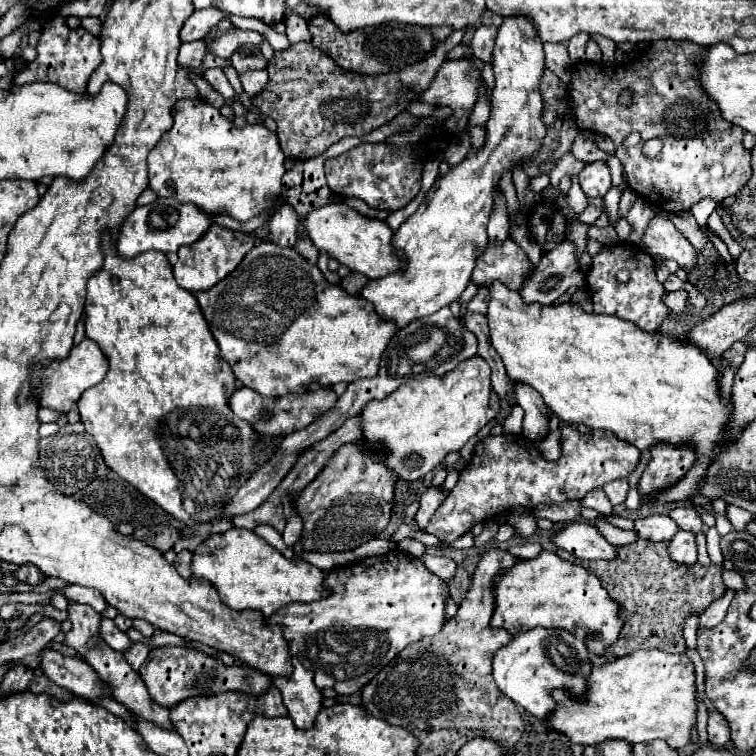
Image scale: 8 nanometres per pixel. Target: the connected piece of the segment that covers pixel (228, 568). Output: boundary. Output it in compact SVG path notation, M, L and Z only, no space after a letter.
M231 528L203 540L193 552L191 572L195 578L209 580L229 608L259 610L267 618L289 602L313 602L329 596L325 570L301 558L285 558L279 550L245 528Z

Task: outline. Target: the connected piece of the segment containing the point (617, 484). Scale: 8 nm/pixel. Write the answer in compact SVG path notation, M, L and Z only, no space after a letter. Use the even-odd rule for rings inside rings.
M613 480L609 484L605 484L603 492L609 496L611 504L625 504L625 498L627 498L627 492L629 492L629 484L627 480Z

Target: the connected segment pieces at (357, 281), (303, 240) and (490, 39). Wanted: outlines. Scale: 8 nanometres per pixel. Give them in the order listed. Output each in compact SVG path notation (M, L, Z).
M352 272L348 276L342 278L341 286L349 292L356 295L366 285L366 276L360 273Z
M299 236L299 238L297 238L295 250L297 250L303 258L307 258L311 264L315 264L315 262L317 262L319 252L317 252L317 248L313 248L313 242L311 242L307 236Z
M479 26L469 44L473 50L473 56L483 62L489 62L491 54L493 54L495 38L497 38L497 26Z

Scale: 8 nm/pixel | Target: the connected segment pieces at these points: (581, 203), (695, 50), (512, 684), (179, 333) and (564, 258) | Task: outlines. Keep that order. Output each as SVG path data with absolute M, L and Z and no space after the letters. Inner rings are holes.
M571 176L571 190L569 190L569 194L567 194L567 200L569 200L569 206L571 206L571 210L575 212L575 214L579 214L579 212L583 212L585 208L587 208L587 204L589 204L589 200L587 200L587 196L583 194L583 190L581 190L581 186L579 186L579 178L577 176Z
M659 40L653 42L645 54L631 64L593 64L593 62L579 62L571 70L571 88L569 96L575 106L573 118L581 130L591 130L595 134L607 136L617 146L617 158L625 168L625 178L629 188L645 198L653 208L675 214L689 210L703 198L711 198L721 202L727 196L733 196L741 190L741 186L751 178L751 152L743 148L743 128L729 124L729 120L721 118L721 110L717 102L709 98L709 94L701 88L701 64L705 60L705 48L693 42L673 42L673 40ZM623 90L631 92L631 104L619 104L619 96ZM639 132L641 144L633 148L625 148L623 140L627 134ZM649 138L661 138L663 150L655 158L647 158L641 152L641 146Z
M533 628L517 634L507 648L497 650L493 656L493 680L499 690L541 722L547 722L557 708L557 700L551 696L553 690L569 692L573 698L581 698L583 692L587 692L587 676L591 674L591 668L593 664L585 644L573 634L553 628Z
M105 236L103 240L103 252L105 252L105 262L103 268L91 276L89 284L87 284L87 302L85 302L85 330L87 336L93 338L101 350L107 354L109 358L109 372L103 378L103 382L99 382L97 386L85 390L85 394L79 398L77 406L79 406L79 414L81 420L87 428L87 432L95 438L105 464L117 472L123 480L127 480L129 484L133 484L141 494L145 494L147 498L151 498L157 506L161 506L167 514L171 514L175 520L179 522L211 522L215 518L223 518L225 516L225 504L229 504L229 498L235 496L237 488L241 488L241 484L245 484L251 476L251 472L255 470L257 462L257 448L261 444L261 438L257 436L257 432L253 432L253 428L249 428L249 424L245 424L245 420L237 418L233 414L233 410L229 408L229 392L235 392L235 376L233 370L229 368L229 364L219 356L219 348L217 342L213 338L213 334L209 332L209 326L203 318L203 312L195 300L195 296L187 290L183 290L175 278L173 278L173 270L171 264L167 260L167 256L163 252L145 252L139 254L133 260L121 260L117 256L117 250L111 246L109 236Z
M563 240L553 250L545 252L539 266L533 268L529 280L521 286L523 300L527 304L555 304L565 296L567 288L581 288L585 278L577 268L575 258L575 244L569 240Z

